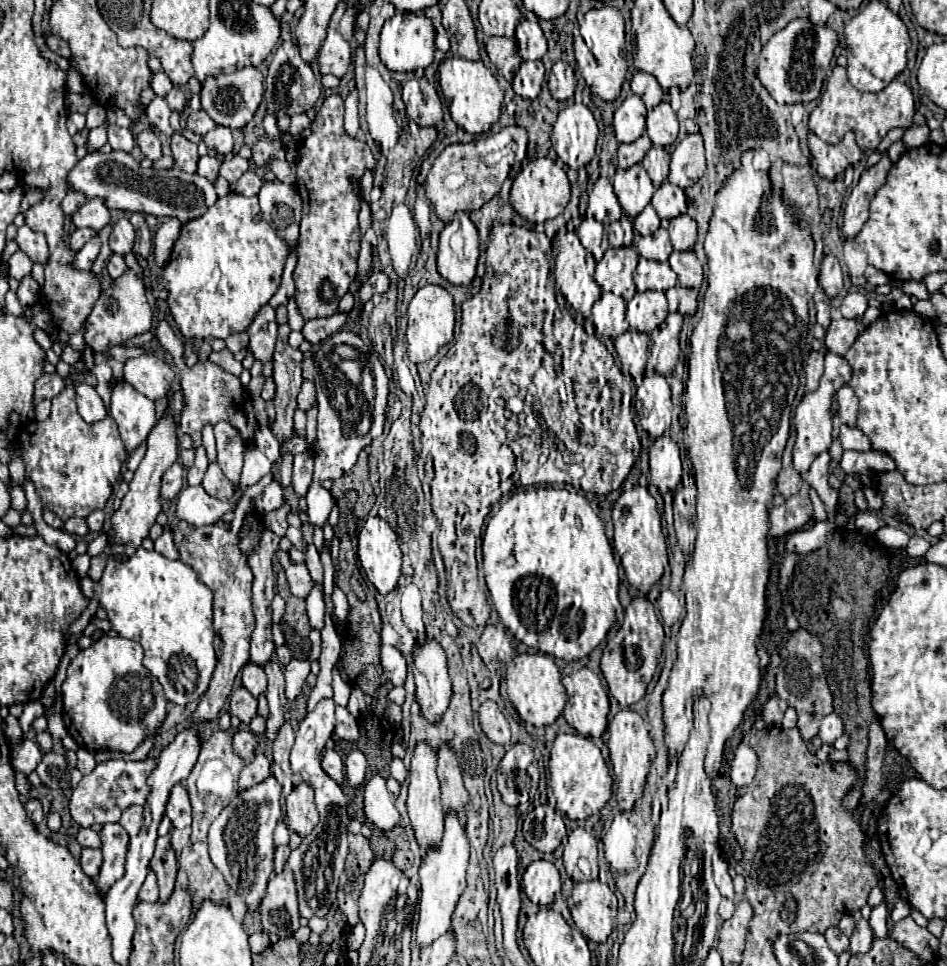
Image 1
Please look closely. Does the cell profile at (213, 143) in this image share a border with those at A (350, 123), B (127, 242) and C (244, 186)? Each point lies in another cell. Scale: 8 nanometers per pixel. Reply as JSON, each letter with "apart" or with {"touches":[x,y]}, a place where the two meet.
{"A":"apart","B":"apart","C":"apart"}

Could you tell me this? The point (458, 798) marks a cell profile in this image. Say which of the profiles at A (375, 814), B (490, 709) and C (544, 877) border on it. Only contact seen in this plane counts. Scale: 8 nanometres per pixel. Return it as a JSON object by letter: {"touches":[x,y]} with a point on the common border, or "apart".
{"A":"apart","B":"apart","C":"apart"}

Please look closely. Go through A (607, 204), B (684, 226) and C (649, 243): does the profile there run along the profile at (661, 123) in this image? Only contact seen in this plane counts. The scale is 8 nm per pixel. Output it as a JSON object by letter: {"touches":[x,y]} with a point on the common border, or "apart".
{"A":"apart","B":"apart","C":"apart"}

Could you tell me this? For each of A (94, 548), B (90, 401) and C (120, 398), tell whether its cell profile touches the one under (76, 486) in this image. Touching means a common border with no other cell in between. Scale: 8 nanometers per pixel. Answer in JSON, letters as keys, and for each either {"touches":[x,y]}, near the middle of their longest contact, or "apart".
{"A":"apart","B":{"touches":[79,412]},"C":{"touches":[119,433]}}

